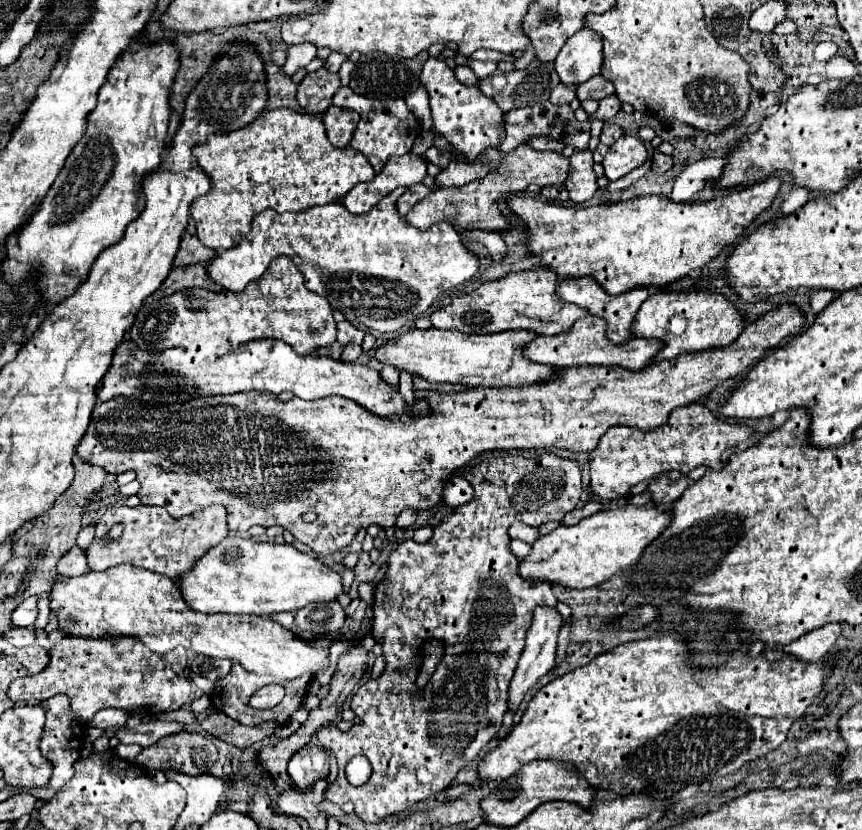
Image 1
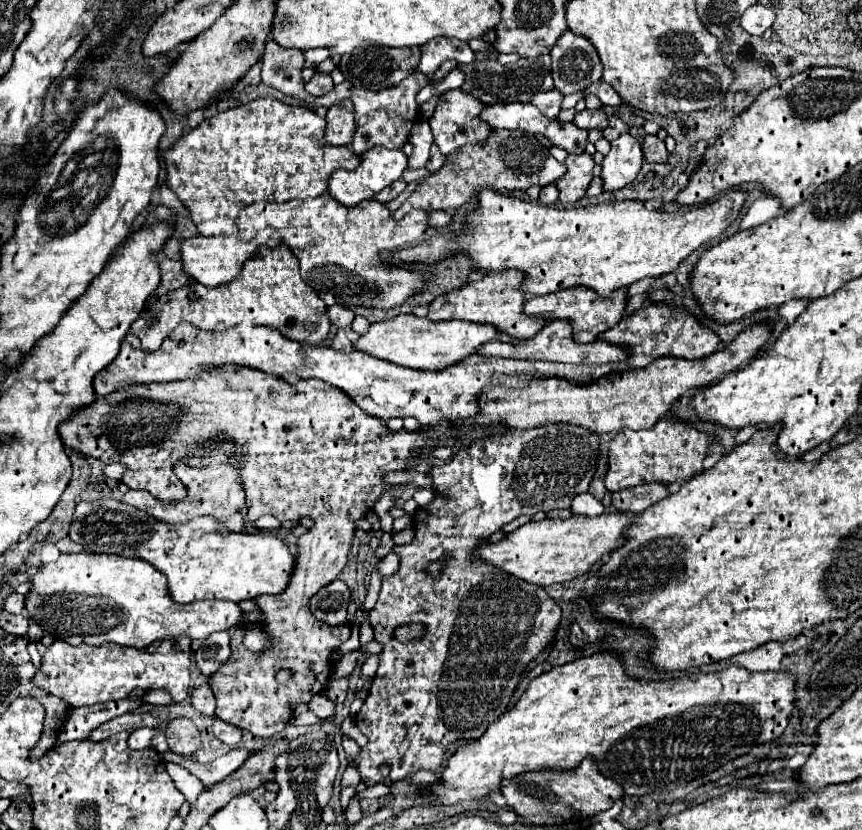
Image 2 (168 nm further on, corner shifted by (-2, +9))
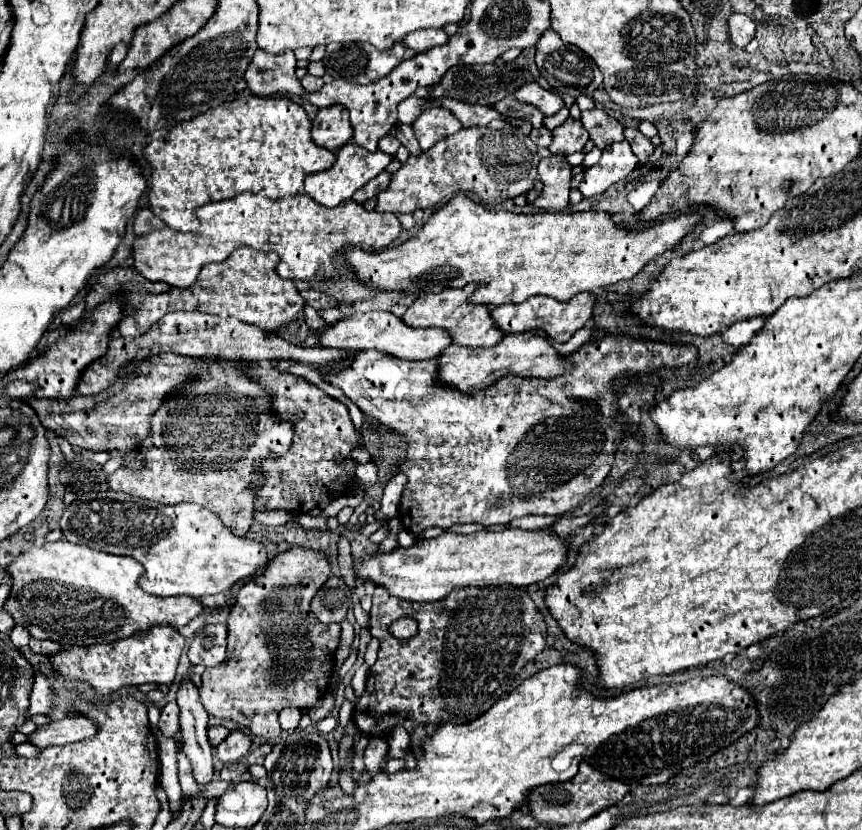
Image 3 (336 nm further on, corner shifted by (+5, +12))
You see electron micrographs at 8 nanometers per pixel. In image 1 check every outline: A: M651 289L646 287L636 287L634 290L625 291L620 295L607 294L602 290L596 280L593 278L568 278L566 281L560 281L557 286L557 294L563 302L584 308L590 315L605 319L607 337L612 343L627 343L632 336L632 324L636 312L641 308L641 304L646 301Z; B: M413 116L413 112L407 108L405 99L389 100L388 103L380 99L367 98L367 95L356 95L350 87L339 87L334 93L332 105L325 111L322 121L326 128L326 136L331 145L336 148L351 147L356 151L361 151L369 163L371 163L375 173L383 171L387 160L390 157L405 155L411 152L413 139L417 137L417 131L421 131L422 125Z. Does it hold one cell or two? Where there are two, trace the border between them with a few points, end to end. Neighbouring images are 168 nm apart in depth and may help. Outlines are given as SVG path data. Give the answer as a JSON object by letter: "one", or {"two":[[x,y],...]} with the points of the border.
{"A":"one","B":{"two":[[332,105],[351,108],[359,116],[348,145]]}}

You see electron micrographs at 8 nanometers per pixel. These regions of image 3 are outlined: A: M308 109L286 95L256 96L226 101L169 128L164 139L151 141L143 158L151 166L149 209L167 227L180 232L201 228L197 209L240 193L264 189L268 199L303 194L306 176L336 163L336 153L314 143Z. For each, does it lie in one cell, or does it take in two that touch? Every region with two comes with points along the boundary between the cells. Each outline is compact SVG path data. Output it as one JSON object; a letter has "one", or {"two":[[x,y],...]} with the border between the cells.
{"A":"one"}

